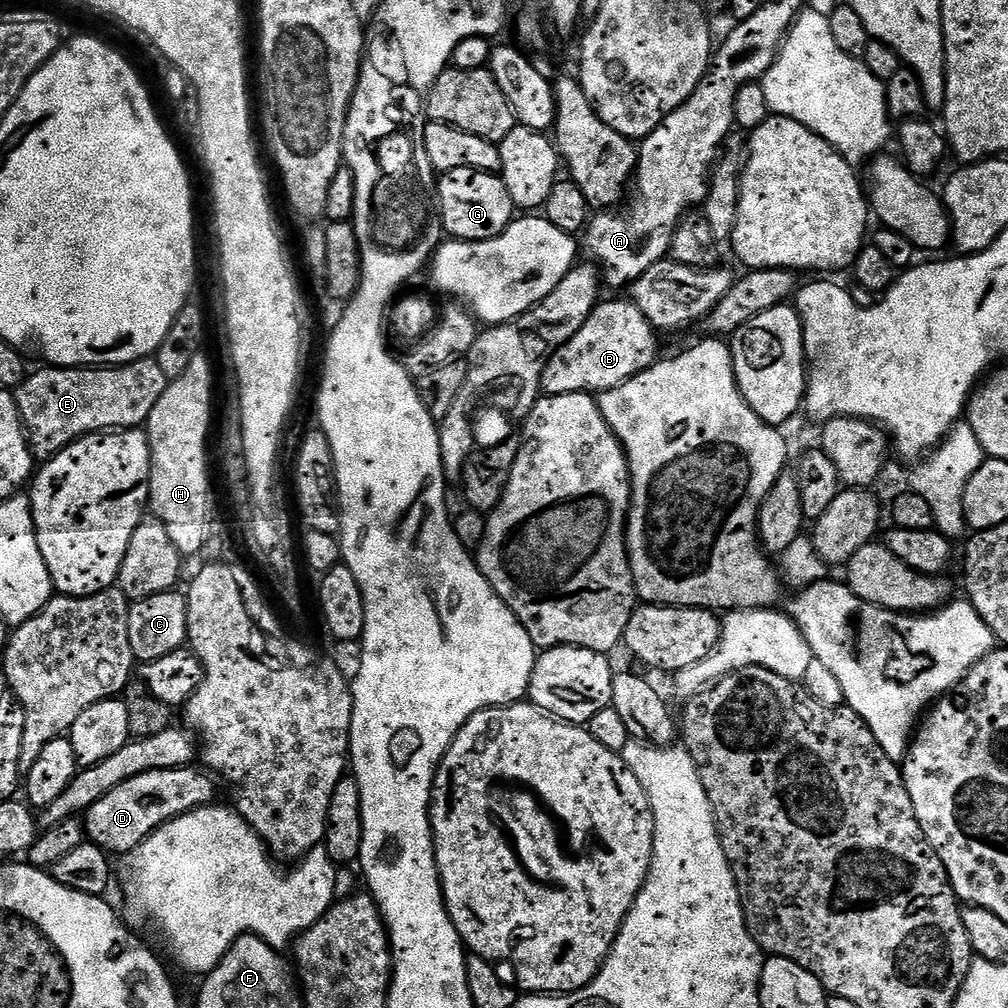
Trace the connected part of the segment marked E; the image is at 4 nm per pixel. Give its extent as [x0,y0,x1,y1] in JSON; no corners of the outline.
[14,358,169,462]

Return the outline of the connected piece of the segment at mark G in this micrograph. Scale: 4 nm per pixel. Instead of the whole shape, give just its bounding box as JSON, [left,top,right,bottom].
[434,168,514,240]

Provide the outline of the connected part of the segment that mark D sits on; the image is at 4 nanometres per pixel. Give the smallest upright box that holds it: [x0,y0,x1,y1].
[82,766,217,854]

